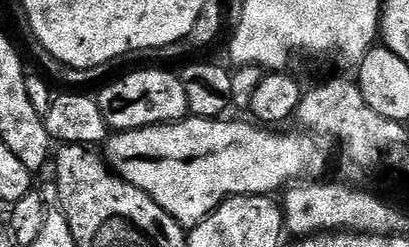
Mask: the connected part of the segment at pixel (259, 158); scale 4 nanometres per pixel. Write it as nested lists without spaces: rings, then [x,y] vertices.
[[[186,117],[179,123],[161,123],[158,127],[119,131],[109,135],[103,147],[103,158],[117,176],[135,185],[135,189],[143,189],[143,193],[147,193],[147,197],[151,197],[159,209],[163,209],[186,229],[201,224],[224,199],[236,195],[272,196],[277,193],[273,191],[280,192],[290,181],[317,181],[324,176],[321,174],[325,171],[325,151],[314,136],[308,133],[284,135],[281,129],[266,129],[252,122],[228,123],[227,120],[225,117]]]

